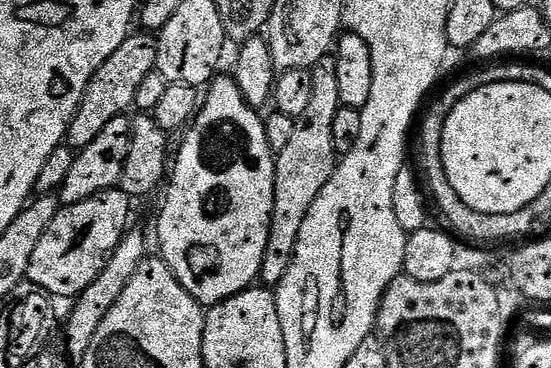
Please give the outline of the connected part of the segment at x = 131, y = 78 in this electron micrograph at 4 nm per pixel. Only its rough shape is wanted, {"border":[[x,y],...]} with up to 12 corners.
{"border":[[129,33],[94,72],[68,126],[73,151],[128,114],[157,39]]}

